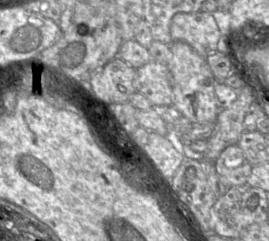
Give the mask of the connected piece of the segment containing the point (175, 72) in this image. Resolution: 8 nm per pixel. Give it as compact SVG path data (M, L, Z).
M174 41L171 44L172 58L168 63L173 88L173 103L182 116L193 123L214 123L219 112L219 101L215 94L217 79L213 75L206 57L201 56L189 44Z

